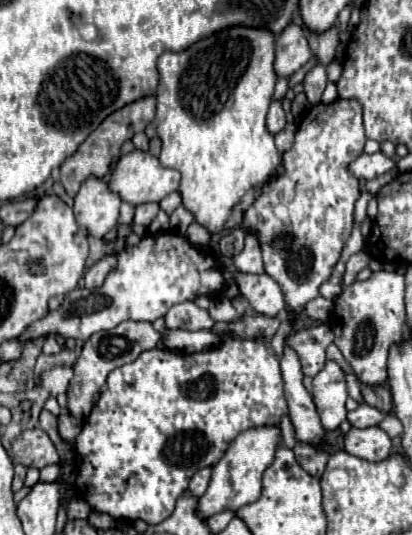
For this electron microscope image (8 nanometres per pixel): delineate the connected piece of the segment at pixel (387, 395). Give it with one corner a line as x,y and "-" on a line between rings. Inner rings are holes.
361,386
361,388
363,388
365,402
369,406
379,406
379,410
387,410
387,414
393,412
393,400
391,400
391,392
387,386
377,386
377,388

